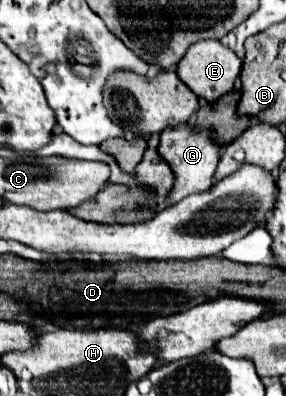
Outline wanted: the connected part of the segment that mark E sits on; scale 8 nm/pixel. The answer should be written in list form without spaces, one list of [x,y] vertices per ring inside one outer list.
[[[206,39],[206,41],[194,43],[186,51],[182,61],[178,63],[176,75],[196,97],[202,97],[208,103],[212,103],[212,101],[220,99],[222,95],[234,91],[234,83],[236,83],[236,77],[240,75],[240,71],[242,71],[242,61],[236,57],[234,51],[230,51],[216,39]]]

